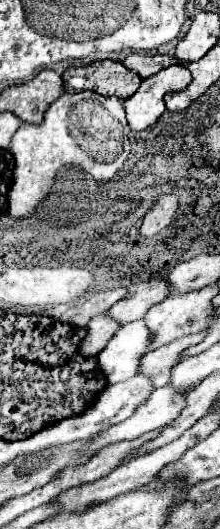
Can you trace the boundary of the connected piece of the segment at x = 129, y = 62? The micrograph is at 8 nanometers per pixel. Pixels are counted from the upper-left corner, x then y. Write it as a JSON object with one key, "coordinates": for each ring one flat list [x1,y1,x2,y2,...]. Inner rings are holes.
{"coordinates":[[129,54,123,62,129,70,137,72,141,78,149,78,153,74,157,74,159,70,163,70,165,66,171,66,171,64,181,64,177,58,165,58,165,62,155,62,153,56,149,54],[171,60,171,62,169,62]]}

